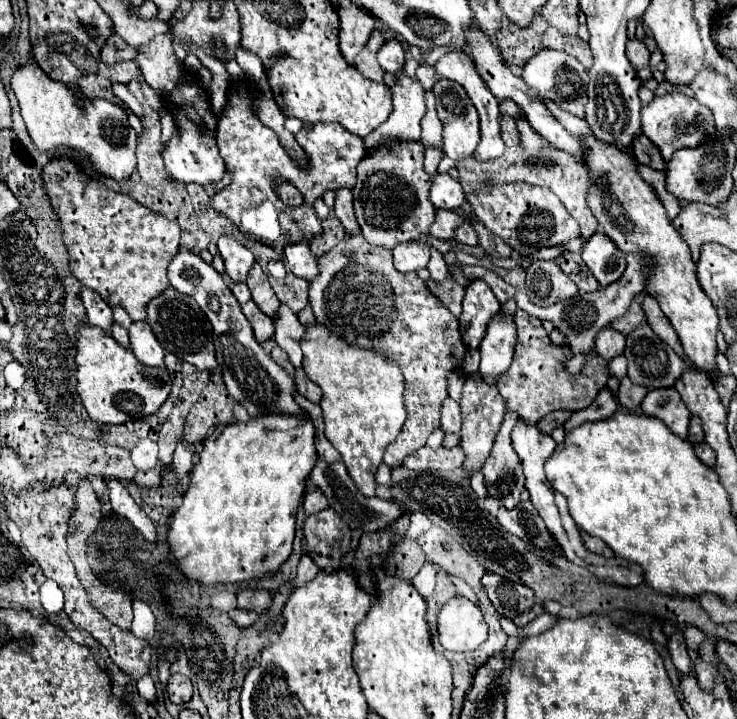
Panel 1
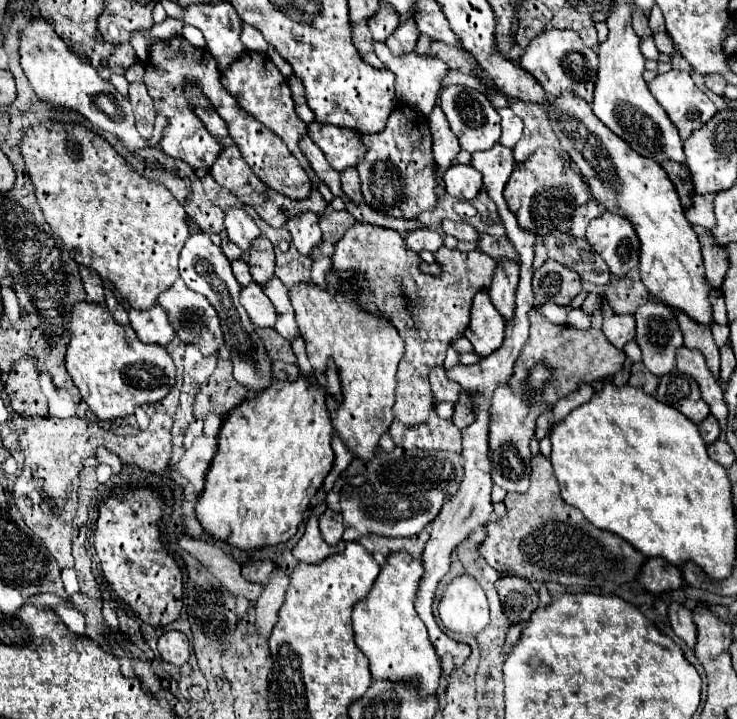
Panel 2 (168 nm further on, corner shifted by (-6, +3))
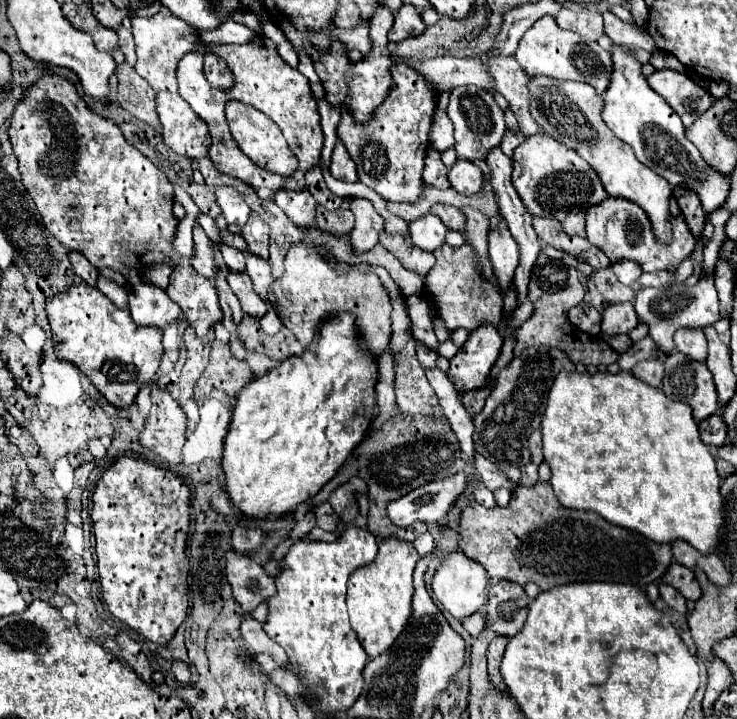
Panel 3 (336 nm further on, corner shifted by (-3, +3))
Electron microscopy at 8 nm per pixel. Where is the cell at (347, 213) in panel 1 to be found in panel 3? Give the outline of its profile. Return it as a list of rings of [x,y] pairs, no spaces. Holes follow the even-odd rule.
[[[340,139],[336,141],[336,147],[334,147],[334,153],[332,153],[330,171],[340,181],[346,181],[346,183],[358,181],[358,177],[356,177],[356,163],[352,161],[350,153],[344,149],[344,143]]]

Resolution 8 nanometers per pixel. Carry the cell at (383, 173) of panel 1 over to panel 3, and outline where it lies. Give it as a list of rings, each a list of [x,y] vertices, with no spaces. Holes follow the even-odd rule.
[[[392,65],[392,87],[372,119],[356,121],[348,111],[342,111],[338,137],[344,141],[350,157],[358,165],[358,179],[380,193],[388,201],[416,201],[422,193],[422,169],[428,151],[428,131],[436,109],[438,93],[410,65]]]

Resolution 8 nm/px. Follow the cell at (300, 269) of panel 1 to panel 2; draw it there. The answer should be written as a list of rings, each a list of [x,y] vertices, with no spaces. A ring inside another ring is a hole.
[[[301,213],[299,217],[293,217],[291,223],[287,223],[287,229],[293,237],[295,249],[311,257],[313,249],[321,243],[321,229],[319,229],[319,219],[315,213]]]

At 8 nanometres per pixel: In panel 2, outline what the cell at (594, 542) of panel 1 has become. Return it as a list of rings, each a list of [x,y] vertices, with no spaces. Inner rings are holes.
[[[537,455],[531,461],[531,485],[527,493],[507,493],[507,515],[497,523],[487,525],[487,539],[479,547],[479,551],[483,553],[487,563],[501,573],[513,569],[515,575],[527,581],[551,581],[571,589],[603,589],[631,583],[647,561],[647,557],[633,549],[627,541],[613,535],[611,531],[595,529],[575,507],[567,505],[561,499],[553,467],[543,455]]]

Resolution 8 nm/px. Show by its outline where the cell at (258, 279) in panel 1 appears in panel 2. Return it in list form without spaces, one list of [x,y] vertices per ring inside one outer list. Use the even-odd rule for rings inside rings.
[[[259,235],[255,239],[255,245],[251,245],[249,253],[249,269],[253,281],[265,287],[267,281],[273,279],[273,267],[275,267],[275,249],[267,237]]]

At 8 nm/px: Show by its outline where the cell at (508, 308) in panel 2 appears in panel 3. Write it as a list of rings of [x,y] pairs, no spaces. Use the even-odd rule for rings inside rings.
[[[504,219],[498,223],[496,229],[490,231],[488,251],[490,251],[490,263],[500,281],[500,289],[508,289],[518,265],[518,243],[514,241]]]

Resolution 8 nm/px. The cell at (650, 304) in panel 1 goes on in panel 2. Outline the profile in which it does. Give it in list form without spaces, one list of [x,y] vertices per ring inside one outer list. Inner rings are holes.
[[[677,311],[673,313],[673,317],[679,323],[687,349],[701,351],[703,357],[707,359],[707,367],[719,379],[719,349],[711,337],[711,329],[699,329],[699,325],[695,325],[695,321],[691,321],[687,315],[677,313]]]

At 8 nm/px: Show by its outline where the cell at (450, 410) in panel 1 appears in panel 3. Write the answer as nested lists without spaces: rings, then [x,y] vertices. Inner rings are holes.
[[[418,345],[418,347],[416,347],[416,355],[418,355],[420,365],[422,365],[424,369],[436,367],[436,357],[438,357],[438,353],[436,353],[434,349],[430,349],[430,347],[426,347],[426,345]]]

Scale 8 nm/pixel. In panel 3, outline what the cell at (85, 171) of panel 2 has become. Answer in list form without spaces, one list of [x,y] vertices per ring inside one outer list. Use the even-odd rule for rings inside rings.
[[[42,75],[42,77],[26,91],[24,99],[18,101],[18,105],[16,105],[14,113],[12,113],[12,119],[10,119],[8,135],[10,135],[10,143],[12,143],[12,149],[14,149],[14,155],[16,155],[16,159],[18,159],[18,169],[20,169],[24,187],[28,189],[30,197],[34,199],[36,209],[38,209],[38,213],[42,215],[46,229],[48,229],[68,251],[78,251],[78,253],[82,253],[96,269],[100,269],[100,267],[110,267],[110,269],[120,271],[120,273],[124,273],[124,275],[128,275],[128,273],[124,271],[126,267],[130,267],[130,269],[134,269],[134,267],[146,269],[146,267],[152,265],[152,263],[168,263],[168,265],[174,265],[174,267],[176,267],[176,261],[180,259],[180,255],[176,255],[174,249],[172,249],[172,241],[174,241],[176,227],[178,227],[178,219],[176,219],[174,213],[172,213],[172,205],[174,205],[174,187],[172,187],[172,183],[168,181],[168,177],[166,177],[146,155],[142,155],[136,147],[132,147],[132,145],[124,139],[120,127],[118,127],[114,121],[110,121],[110,119],[106,119],[106,117],[94,113],[94,111],[86,105],[86,101],[78,95],[78,91],[76,91],[76,87],[74,87],[74,83],[72,83],[70,79],[60,77],[60,75]]]

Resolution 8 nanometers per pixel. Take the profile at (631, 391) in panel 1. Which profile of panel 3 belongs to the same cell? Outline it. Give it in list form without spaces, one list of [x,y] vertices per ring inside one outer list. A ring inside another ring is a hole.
[[[656,359],[656,361],[640,361],[634,365],[632,373],[642,379],[644,383],[652,385],[652,387],[660,387],[662,385],[662,377],[664,377],[664,361]]]

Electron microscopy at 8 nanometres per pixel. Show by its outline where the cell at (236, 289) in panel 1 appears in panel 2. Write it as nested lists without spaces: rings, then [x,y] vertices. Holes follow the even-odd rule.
[[[235,259],[235,261],[231,261],[231,267],[233,267],[233,275],[235,275],[235,279],[241,283],[241,287],[247,287],[247,285],[253,281],[251,275],[249,275],[247,263],[245,263],[243,259]]]

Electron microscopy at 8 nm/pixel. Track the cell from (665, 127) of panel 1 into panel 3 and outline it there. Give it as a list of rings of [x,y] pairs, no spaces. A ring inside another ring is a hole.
[[[660,69],[648,75],[646,81],[682,117],[686,127],[690,127],[712,105],[712,97],[708,95],[708,91],[696,85],[684,73]]]

